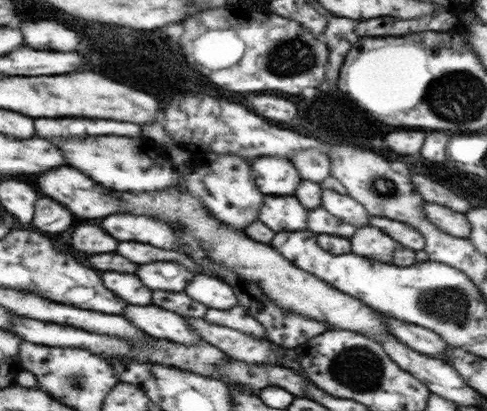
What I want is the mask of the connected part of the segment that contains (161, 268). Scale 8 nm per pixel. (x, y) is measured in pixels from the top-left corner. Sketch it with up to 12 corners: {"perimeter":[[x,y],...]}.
{"perimeter":[[176,261],[138,265],[136,275],[156,291],[184,291],[194,271]]}

